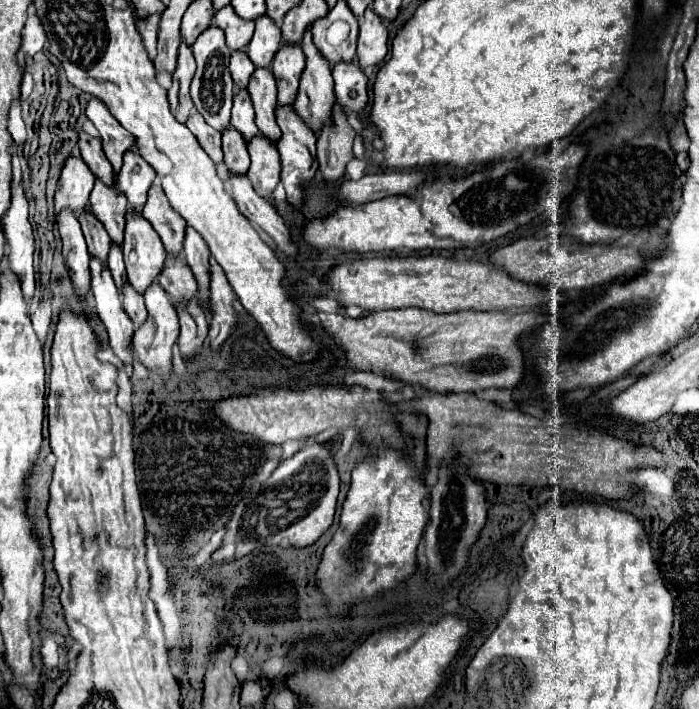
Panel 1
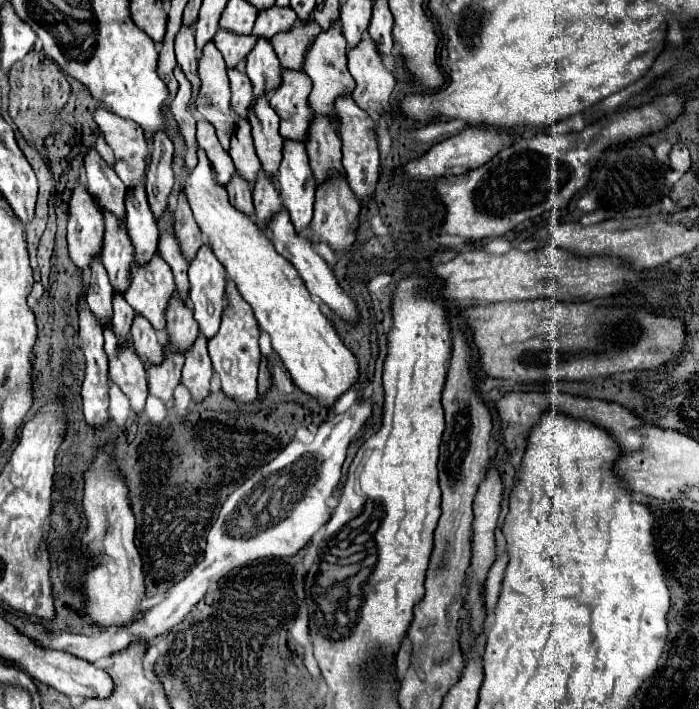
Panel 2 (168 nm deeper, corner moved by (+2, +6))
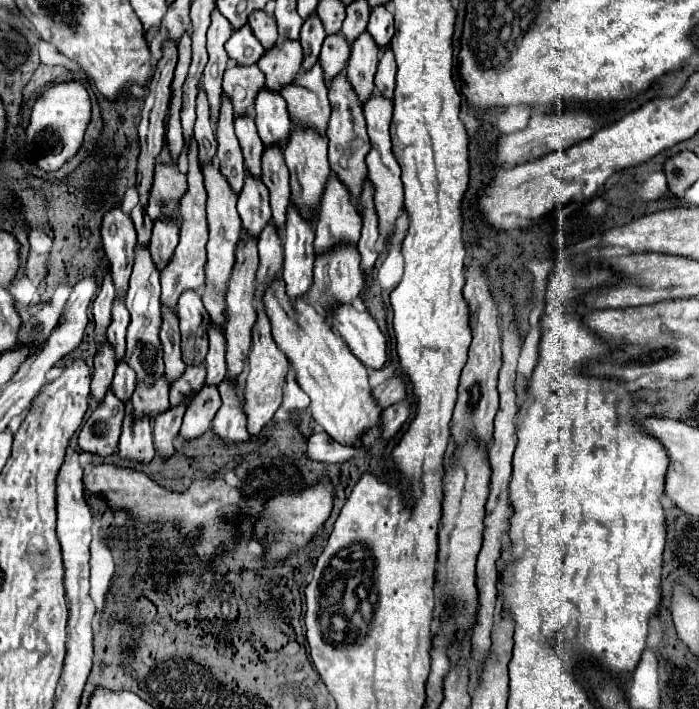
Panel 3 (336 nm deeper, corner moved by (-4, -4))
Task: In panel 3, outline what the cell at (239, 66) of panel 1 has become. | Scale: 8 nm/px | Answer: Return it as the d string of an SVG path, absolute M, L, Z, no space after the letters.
M244 118L242 122L234 122L236 126L236 136L244 154L244 168L252 178L262 178L262 168L260 168L260 158L262 158L262 142L258 138L258 130L254 126L252 118Z

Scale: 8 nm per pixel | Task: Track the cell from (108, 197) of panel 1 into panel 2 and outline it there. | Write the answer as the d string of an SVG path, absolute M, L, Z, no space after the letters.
M112 212L102 214L104 214L104 248L102 248L104 268L108 268L108 276L112 280L114 290L126 292L130 284L128 270L134 260L134 248L124 220L118 220L116 216L112 216Z

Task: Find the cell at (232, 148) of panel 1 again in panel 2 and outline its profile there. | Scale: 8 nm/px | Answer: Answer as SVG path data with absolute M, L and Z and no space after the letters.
M236 170L228 182L228 196L232 200L232 204L236 204L236 208L244 210L246 214L252 214L254 206L252 206L252 190L248 180L244 180L244 176Z

